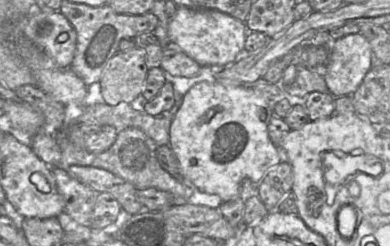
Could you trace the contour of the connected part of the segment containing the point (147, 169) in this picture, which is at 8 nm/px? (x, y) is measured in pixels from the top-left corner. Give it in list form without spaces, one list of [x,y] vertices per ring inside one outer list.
[[[127,128],[119,131],[116,141],[113,145],[103,152],[90,152],[78,145],[75,145],[69,139],[64,139],[56,133],[56,139],[61,149],[61,159],[57,167],[67,170],[69,166],[92,166],[105,169],[124,180],[132,183],[137,189],[156,188],[166,191],[174,197],[174,205],[194,204],[197,206],[207,206],[213,209],[219,209],[222,200],[218,195],[208,194],[199,190],[190,181],[178,180],[159,163],[156,150],[157,144],[138,128]]]

